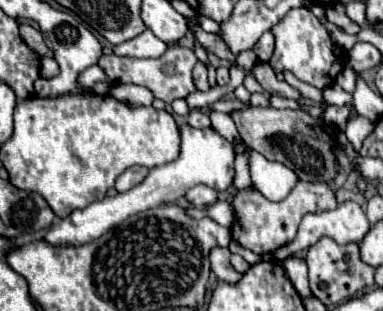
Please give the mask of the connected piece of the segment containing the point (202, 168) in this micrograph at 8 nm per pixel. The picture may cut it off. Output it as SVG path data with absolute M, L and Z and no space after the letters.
M184 123L180 127L180 135L182 135L182 145L180 145L180 157L176 161L150 169L148 177L144 179L144 185L136 185L136 189L130 189L128 193L118 193L116 197L106 197L104 201L94 201L86 209L72 211L66 219L58 219L52 225L52 229L48 229L44 239L50 245L84 245L88 241L94 241L102 233L106 233L112 225L128 219L130 215L142 213L146 209L152 209L164 203L174 203L194 185L202 183L216 191L226 191L234 179L234 157L236 157L234 145L226 141L212 127L194 129L188 123Z

